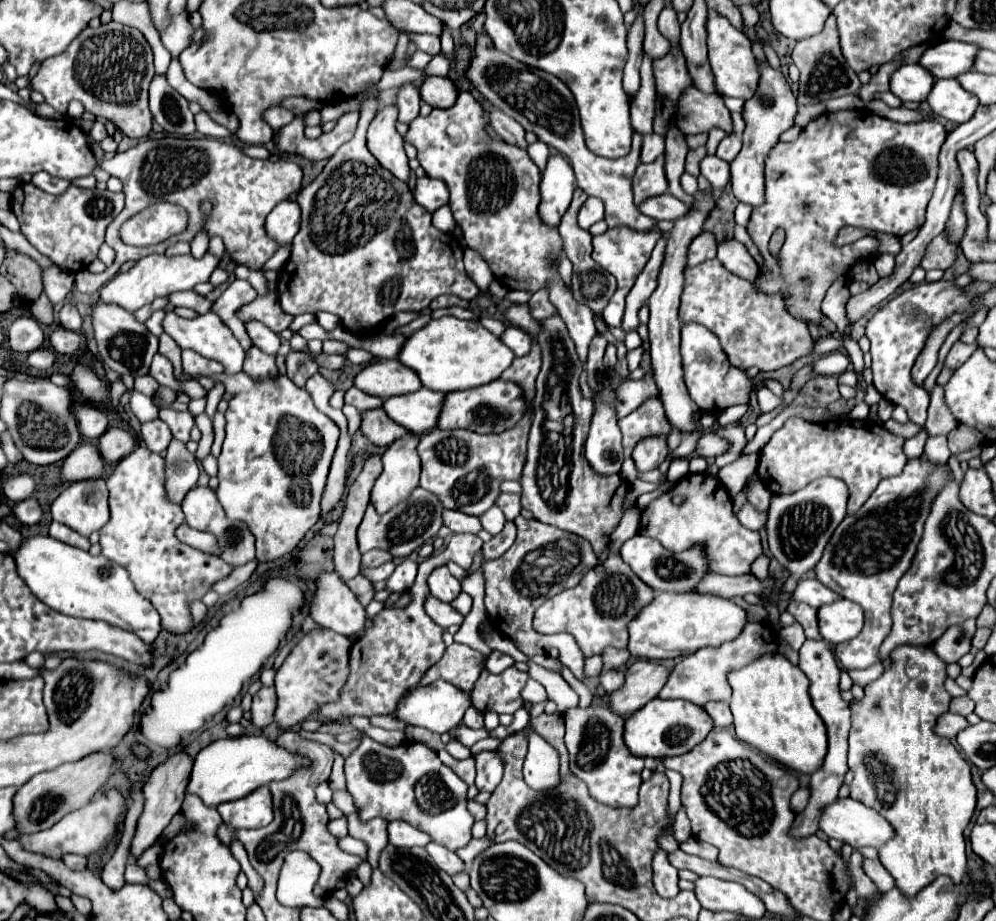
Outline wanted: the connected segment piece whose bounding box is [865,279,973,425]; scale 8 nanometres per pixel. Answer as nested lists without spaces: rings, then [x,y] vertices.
[[[935,281],[935,283],[919,283],[913,289],[905,289],[887,301],[875,317],[869,321],[865,335],[871,341],[871,357],[873,357],[873,385],[875,389],[893,405],[905,407],[909,419],[915,425],[925,425],[929,395],[923,387],[917,387],[911,381],[911,367],[917,355],[923,351],[931,329],[943,323],[953,313],[965,313],[967,319],[973,317],[971,297],[965,295],[963,287],[957,287],[953,281]]]

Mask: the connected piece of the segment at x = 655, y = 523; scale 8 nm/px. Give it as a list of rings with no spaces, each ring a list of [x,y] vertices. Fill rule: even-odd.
[[[691,473],[675,483],[671,491],[653,499],[641,513],[639,533],[657,539],[669,551],[685,551],[693,545],[701,545],[705,549],[705,557],[709,557],[709,571],[717,575],[751,573],[751,563],[763,555],[759,533],[739,523],[733,513],[733,501],[727,487],[717,475],[709,473]],[[675,495],[685,495],[685,503],[675,505],[671,501]]]

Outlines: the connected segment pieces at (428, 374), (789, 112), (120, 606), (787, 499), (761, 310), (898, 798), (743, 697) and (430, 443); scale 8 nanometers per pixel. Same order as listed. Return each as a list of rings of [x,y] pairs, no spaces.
[[[457,317],[433,319],[413,333],[399,353],[399,361],[417,371],[423,387],[451,393],[495,381],[513,363],[515,353],[479,321],[461,321]]]
[[[757,61],[757,69],[759,69],[759,75],[761,75],[759,85],[757,85],[757,93],[751,99],[745,101],[743,111],[741,111],[743,119],[747,123],[747,127],[743,131],[743,149],[731,163],[733,193],[739,201],[749,203],[753,207],[759,207],[765,201],[763,163],[765,163],[769,151],[779,141],[779,135],[783,131],[787,131],[789,127],[793,127],[793,119],[795,119],[795,113],[797,113],[795,95],[791,93],[791,87],[789,87],[787,79],[783,77],[783,73],[773,69],[769,65],[769,61]]]
[[[33,535],[23,539],[17,553],[13,553],[13,559],[19,577],[31,589],[31,593],[51,609],[71,617],[109,621],[115,627],[135,633],[147,643],[157,639],[159,613],[141,593],[137,593],[129,573],[107,557],[93,557],[87,551],[57,541],[49,535]]]
[[[835,477],[811,481],[805,489],[799,489],[797,493],[771,497],[769,521],[767,521],[769,551],[791,573],[779,591],[791,593],[799,577],[815,567],[815,563],[823,555],[829,537],[843,521],[845,509],[847,509],[847,485]]]
[[[717,259],[685,269],[679,317],[683,323],[693,321],[715,333],[731,365],[739,369],[759,367],[761,371],[775,371],[813,351],[807,325],[785,311],[781,297],[755,291],[749,281],[729,273]]]
[[[903,645],[891,653],[893,665],[881,679],[865,687],[861,703],[851,703],[853,725],[849,735],[849,769],[855,777],[851,783],[851,797],[873,807],[881,813],[895,829],[895,837],[879,847],[879,861],[895,879],[895,887],[905,895],[913,897],[917,891],[933,883],[939,875],[947,875],[955,885],[961,883],[967,867],[965,859],[965,837],[963,831],[975,811],[975,785],[971,781],[971,767],[961,759],[959,751],[949,739],[933,733],[933,725],[941,713],[949,709],[951,695],[945,691],[943,681],[947,679],[945,663],[935,655],[931,647]]]
[[[767,653],[759,661],[729,673],[733,689],[731,713],[741,741],[757,747],[767,757],[801,773],[815,773],[827,753],[825,723],[809,701],[809,679],[785,655]]]
[[[527,415],[519,421],[515,429],[509,429],[499,435],[479,435],[467,429],[453,429],[453,431],[443,431],[443,429],[433,429],[425,433],[419,439],[417,453],[421,459],[421,487],[429,493],[435,493],[439,501],[443,503],[445,509],[457,509],[467,515],[481,515],[485,513],[491,505],[495,505],[499,497],[499,485],[505,479],[519,479],[523,465],[525,465],[525,453],[527,453],[527,435],[531,427],[531,415]]]

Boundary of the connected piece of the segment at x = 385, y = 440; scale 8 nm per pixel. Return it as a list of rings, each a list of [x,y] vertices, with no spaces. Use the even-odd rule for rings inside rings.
[[[383,409],[365,411],[361,431],[371,443],[381,445],[381,447],[387,447],[393,441],[401,439],[403,435],[409,435],[407,429],[401,429],[401,425],[397,425],[395,421],[389,421],[389,417]]]

